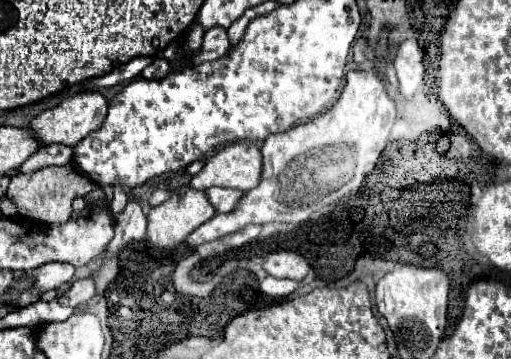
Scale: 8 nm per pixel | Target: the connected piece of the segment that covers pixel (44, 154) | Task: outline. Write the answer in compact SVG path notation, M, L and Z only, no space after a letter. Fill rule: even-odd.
M48 145L42 147L36 155L32 155L32 159L28 159L28 163L18 169L18 173L34 173L38 169L52 165L66 165L70 159L72 159L72 149L68 145Z

